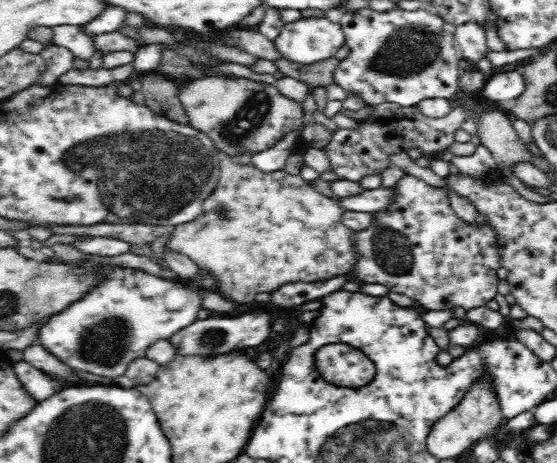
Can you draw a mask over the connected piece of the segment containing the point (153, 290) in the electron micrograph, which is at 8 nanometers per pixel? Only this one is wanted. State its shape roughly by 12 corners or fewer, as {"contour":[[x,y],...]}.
{"contour":[[95,260],[100,282],[37,343],[74,370],[124,376],[196,322],[215,276],[167,279]]}

